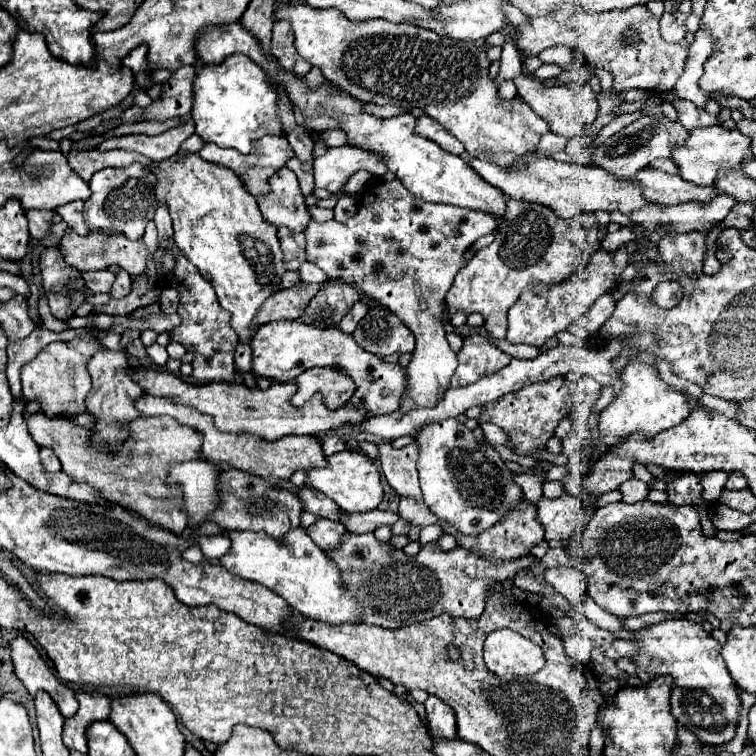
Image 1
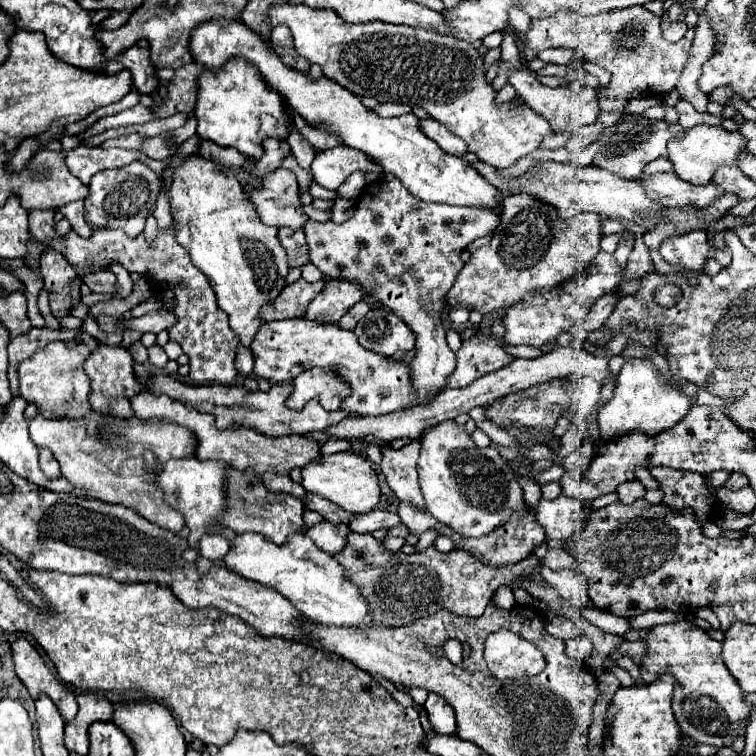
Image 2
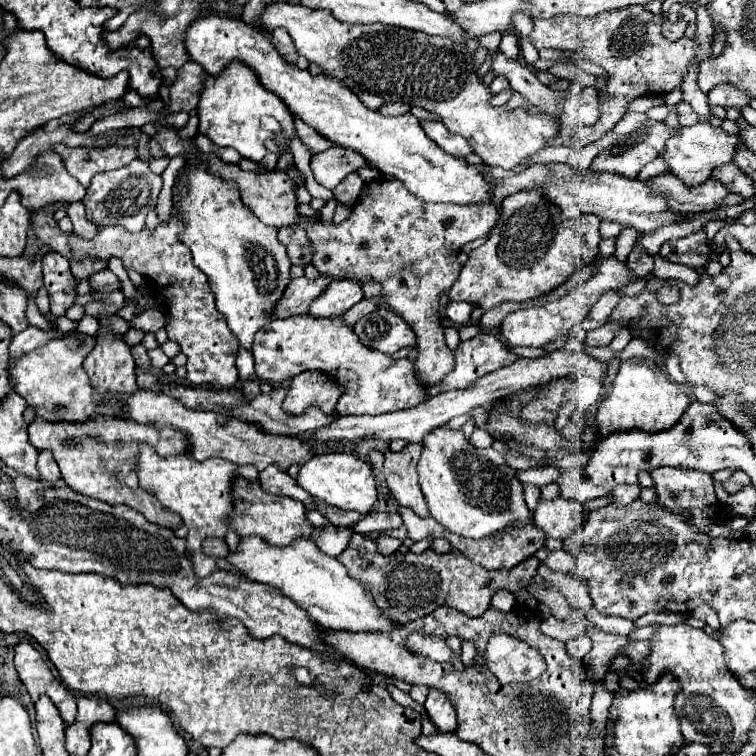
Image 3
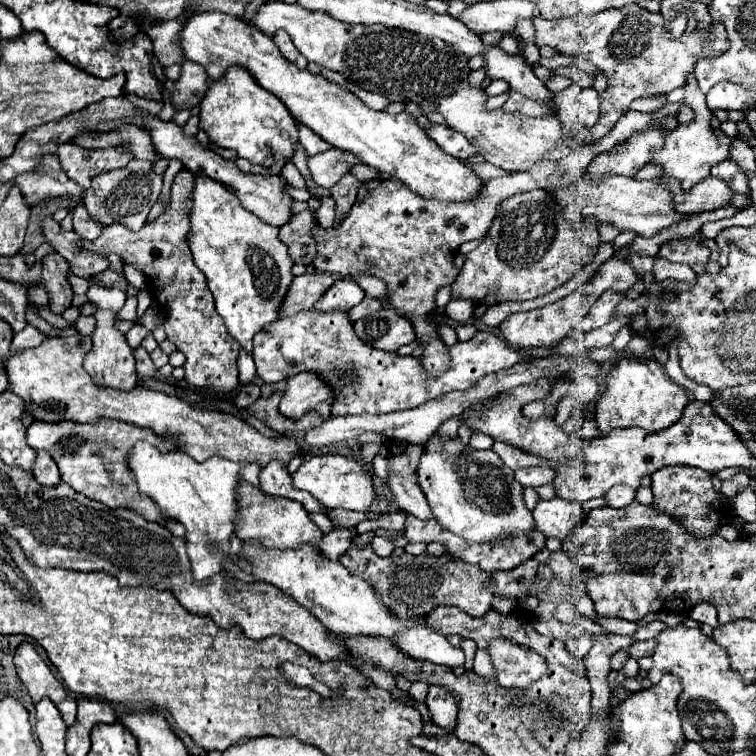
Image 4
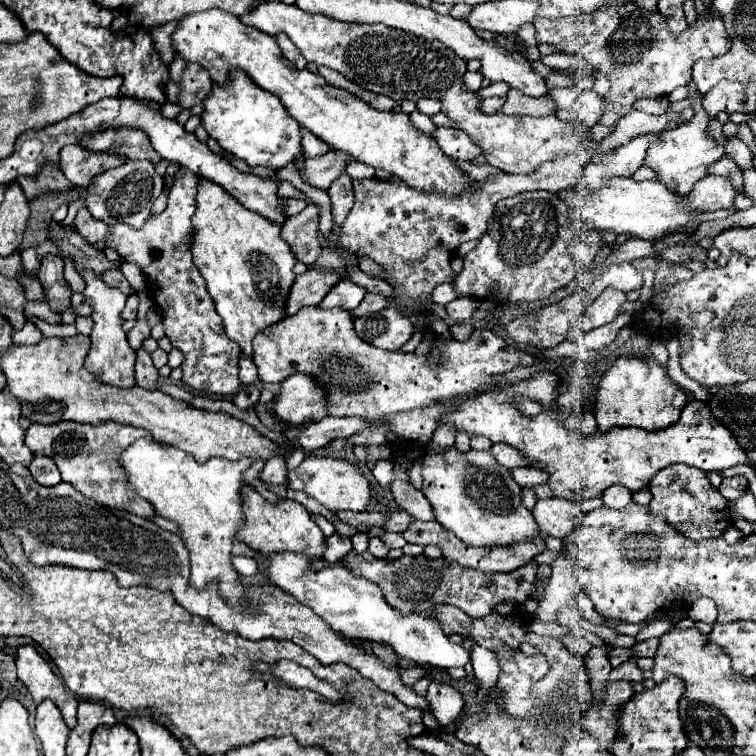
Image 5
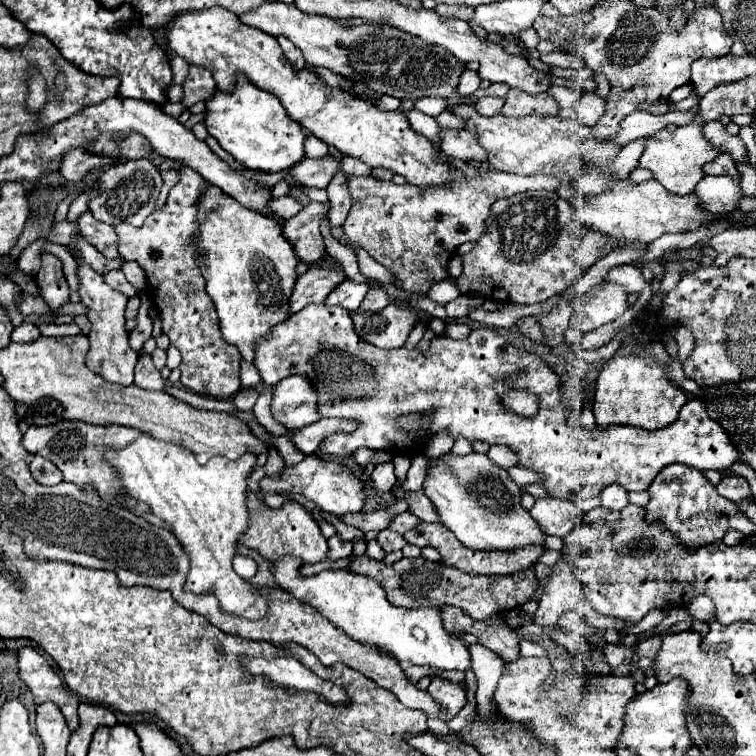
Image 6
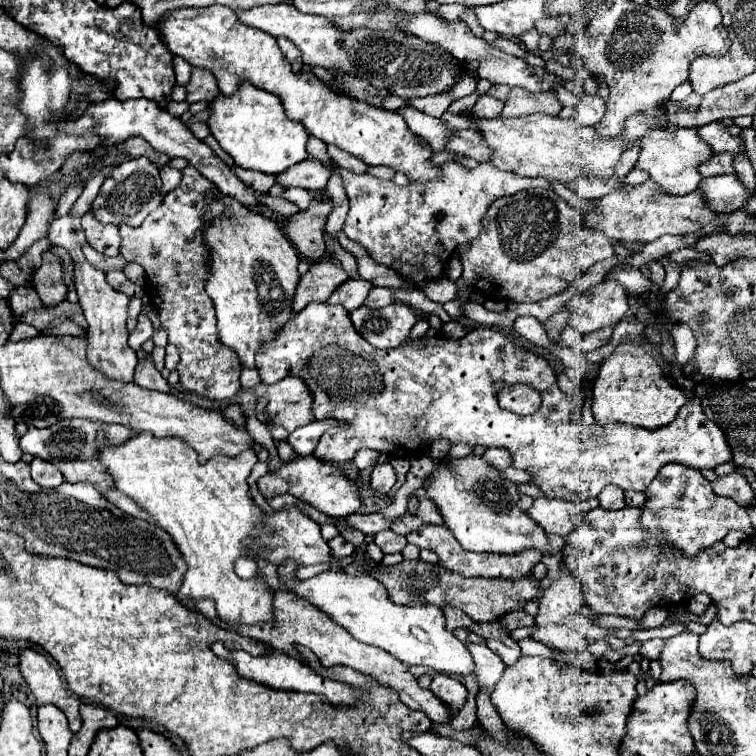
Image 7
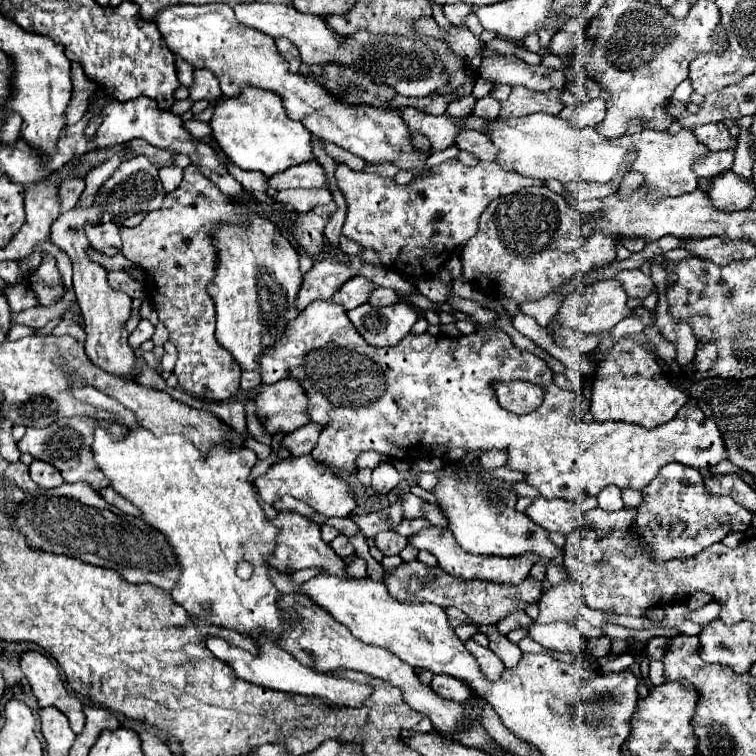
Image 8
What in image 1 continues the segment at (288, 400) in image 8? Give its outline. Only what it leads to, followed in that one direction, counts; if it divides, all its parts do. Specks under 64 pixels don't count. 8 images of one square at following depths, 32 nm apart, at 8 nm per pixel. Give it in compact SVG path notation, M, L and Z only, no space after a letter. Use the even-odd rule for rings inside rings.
M338 368L306 370L304 374L300 374L296 378L296 384L298 384L298 392L292 398L294 406L302 406L314 392L322 392L326 406L336 410L336 408L348 404L348 400L356 392L356 386L354 386L352 378L346 376Z

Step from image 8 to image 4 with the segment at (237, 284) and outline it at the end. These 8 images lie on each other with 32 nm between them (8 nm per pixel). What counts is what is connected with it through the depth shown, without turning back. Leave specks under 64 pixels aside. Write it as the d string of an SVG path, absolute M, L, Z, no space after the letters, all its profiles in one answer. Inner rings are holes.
M204 172L194 174L194 188L192 188L192 208L190 208L190 230L186 234L186 242L192 250L194 264L206 274L210 292L216 300L216 310L224 318L228 332L232 338L240 342L240 346L250 352L252 338L258 330L268 326L270 322L278 320L278 308L284 300L284 294L292 282L292 258L288 256L288 248L278 240L278 228L264 224L256 214L248 212L238 196L222 182L206 176Z

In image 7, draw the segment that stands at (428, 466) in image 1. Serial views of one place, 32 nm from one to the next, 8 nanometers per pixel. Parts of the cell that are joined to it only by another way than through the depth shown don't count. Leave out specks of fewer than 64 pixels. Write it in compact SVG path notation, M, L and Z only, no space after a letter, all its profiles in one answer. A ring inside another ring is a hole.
M482 456L446 458L440 468L434 468L430 482L424 486L440 510L444 524L454 532L456 540L472 552L498 552L516 554L520 550L538 548L540 552L554 552L548 546L544 530L532 522L532 518L518 508L518 486L502 476L502 472L490 466Z

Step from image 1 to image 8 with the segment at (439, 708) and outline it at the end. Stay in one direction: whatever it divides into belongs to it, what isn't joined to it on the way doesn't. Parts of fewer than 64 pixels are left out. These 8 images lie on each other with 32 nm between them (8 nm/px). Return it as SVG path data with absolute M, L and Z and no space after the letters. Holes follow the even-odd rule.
M436 674L430 686L432 686L432 690L434 690L438 696L442 696L442 698L446 698L446 700L452 700L452 702L458 702L458 704L466 702L468 696L470 696L468 686L464 686L464 682L456 680L456 678L452 678L452 676Z

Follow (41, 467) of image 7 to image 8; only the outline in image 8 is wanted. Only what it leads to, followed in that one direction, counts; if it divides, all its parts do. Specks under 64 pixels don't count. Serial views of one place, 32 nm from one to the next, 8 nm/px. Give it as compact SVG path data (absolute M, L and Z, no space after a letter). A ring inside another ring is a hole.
M34 460L30 464L30 476L40 488L56 488L64 482L62 474L52 464L40 462L40 460Z

